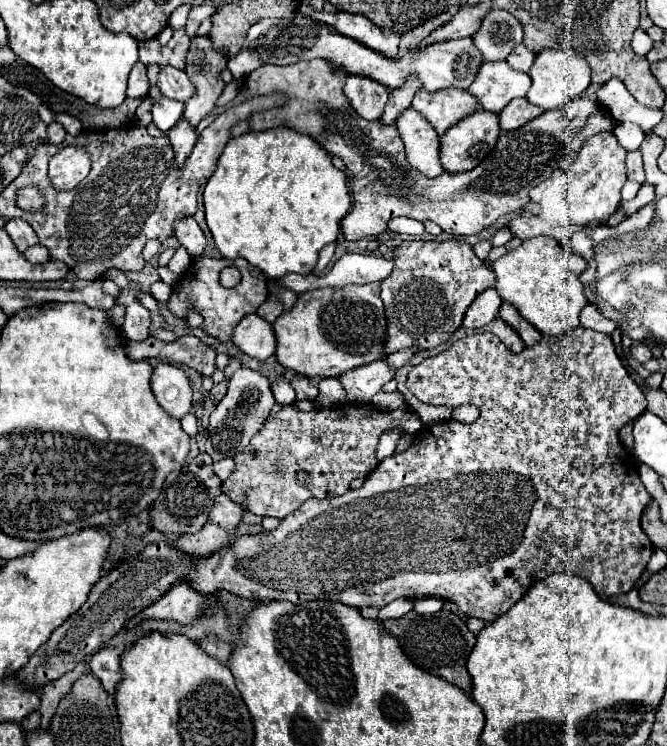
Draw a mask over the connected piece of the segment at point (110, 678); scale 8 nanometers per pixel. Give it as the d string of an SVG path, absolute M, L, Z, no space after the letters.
M123 646L117 648L105 648L99 650L91 656L91 672L93 676L97 676L103 684L103 688L113 694L117 684L123 678L123 670L121 670L121 654L123 654Z

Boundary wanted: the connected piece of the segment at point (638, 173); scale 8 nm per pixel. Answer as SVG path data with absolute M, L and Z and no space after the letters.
M641 150L627 152L627 178L629 178L629 180L635 180L635 182L639 182L639 184L643 184L643 182L645 182Z

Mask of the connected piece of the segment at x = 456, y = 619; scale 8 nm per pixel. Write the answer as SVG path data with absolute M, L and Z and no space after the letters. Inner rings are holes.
M447 610L429 614L429 616L419 616L417 612L407 612L401 618L385 620L383 628L393 638L397 638L401 650L417 668L421 668L429 674L435 674L453 686L459 686L465 694L471 694L473 682L467 672L467 656L475 646L475 634L469 632L463 616L459 616L455 612L447 612Z

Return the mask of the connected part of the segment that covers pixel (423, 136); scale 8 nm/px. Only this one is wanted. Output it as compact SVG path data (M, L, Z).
M407 108L397 118L397 128L405 144L409 164L427 178L441 176L445 168L439 158L439 136L431 124L413 108Z

